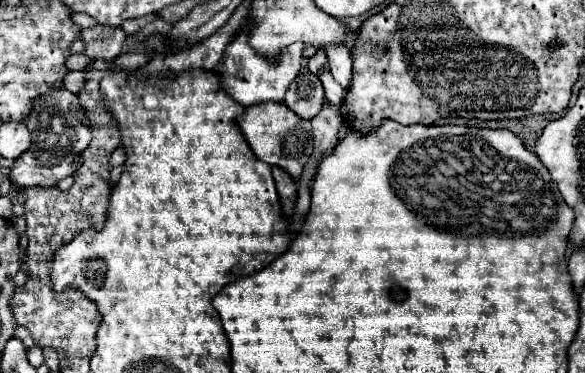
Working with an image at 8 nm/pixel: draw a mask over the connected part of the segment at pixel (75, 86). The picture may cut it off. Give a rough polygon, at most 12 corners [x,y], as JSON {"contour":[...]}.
{"contour":[[71,71],[65,77],[65,87],[75,95],[87,83],[87,75]]}

